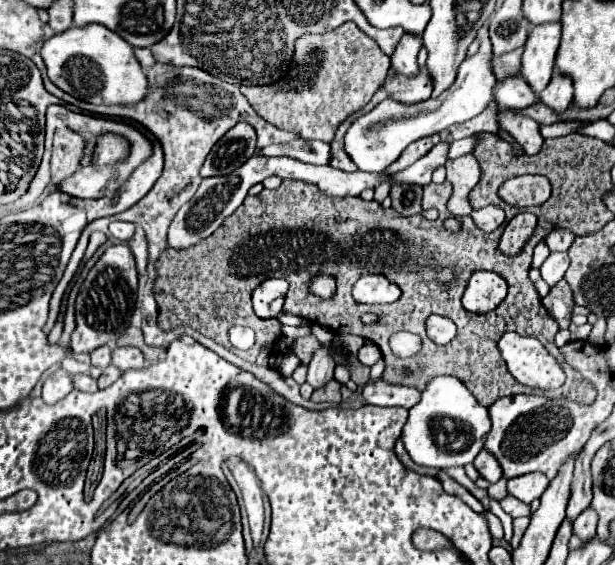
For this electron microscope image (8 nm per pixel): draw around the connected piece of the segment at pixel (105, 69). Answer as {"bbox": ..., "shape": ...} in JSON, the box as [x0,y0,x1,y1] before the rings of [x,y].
{"bbox":[41,24,149,106],"shape":[[[101,24],[71,28],[69,32],[55,34],[45,42],[41,56],[45,60],[49,80],[57,88],[85,102],[133,106],[149,92],[147,76],[133,54],[133,46]]]}

